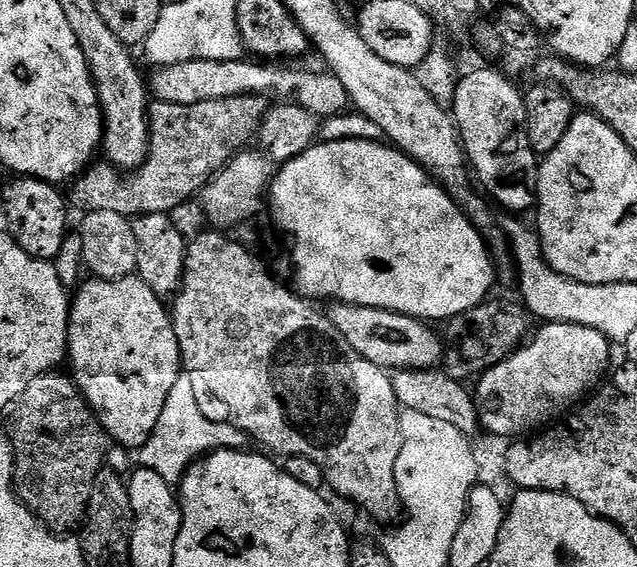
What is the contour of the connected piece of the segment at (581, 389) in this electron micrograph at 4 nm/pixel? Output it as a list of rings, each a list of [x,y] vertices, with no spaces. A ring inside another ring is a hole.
[[[548,322],[540,327],[540,330],[538,327],[532,333],[526,344],[513,351],[501,364],[486,370],[478,379],[479,421],[484,431],[488,430],[499,438],[511,440],[546,427],[560,416],[566,415],[576,404],[582,403],[589,392],[594,391],[597,384],[604,381],[608,373],[607,365],[611,362],[613,346],[604,334],[573,322]]]

